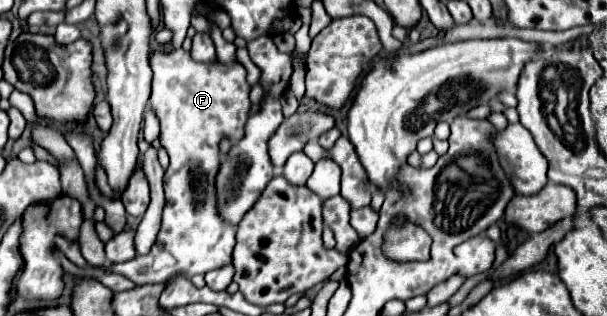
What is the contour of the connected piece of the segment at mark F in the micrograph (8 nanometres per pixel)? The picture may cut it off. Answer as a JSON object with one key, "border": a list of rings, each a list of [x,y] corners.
{"border":[[[180,50],[174,52],[156,52],[150,58],[152,62],[152,96],[150,106],[160,118],[160,144],[170,154],[170,166],[164,174],[164,210],[162,210],[162,222],[158,238],[146,256],[136,256],[124,264],[110,266],[112,272],[118,272],[126,278],[130,278],[134,284],[158,284],[166,282],[176,272],[186,274],[192,278],[194,274],[206,274],[208,270],[218,270],[232,262],[232,248],[234,248],[234,228],[224,224],[224,220],[218,216],[216,210],[216,192],[214,192],[214,176],[218,170],[218,142],[224,136],[230,136],[232,140],[240,140],[244,134],[244,122],[248,120],[250,112],[250,100],[248,92],[250,86],[246,86],[246,70],[242,64],[200,64],[192,62],[190,54]]]}

